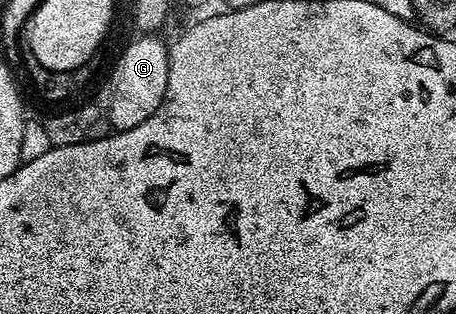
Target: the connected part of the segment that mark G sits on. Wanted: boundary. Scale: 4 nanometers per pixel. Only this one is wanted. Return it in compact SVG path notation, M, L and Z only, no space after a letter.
M142 34L118 56L114 73L110 76L110 106L108 105L109 127L123 132L140 126L160 106L164 90L168 86L168 62L170 54L167 41L157 40L157 35Z

